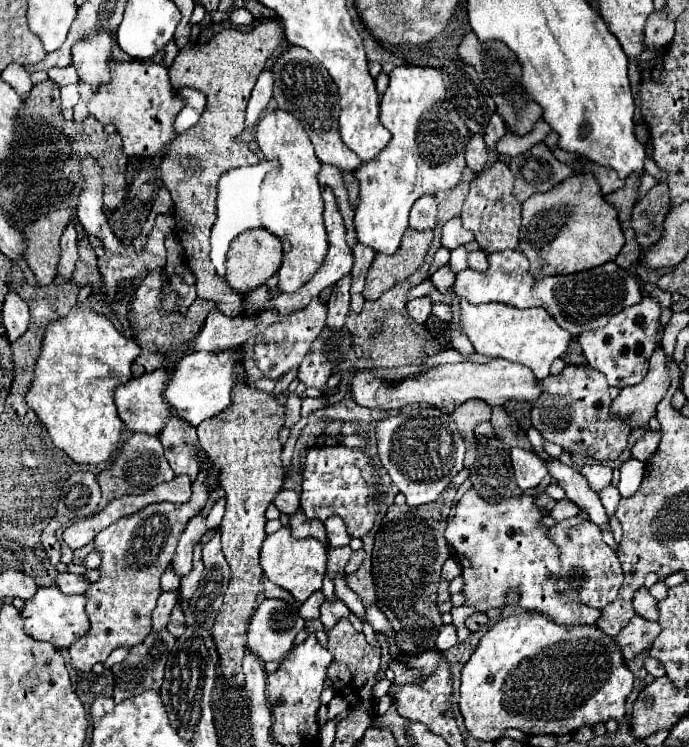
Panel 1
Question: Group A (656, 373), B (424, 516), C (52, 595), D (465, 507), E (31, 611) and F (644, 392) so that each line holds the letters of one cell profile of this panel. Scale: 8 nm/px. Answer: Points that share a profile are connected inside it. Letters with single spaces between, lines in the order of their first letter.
A F
B
C E
D

